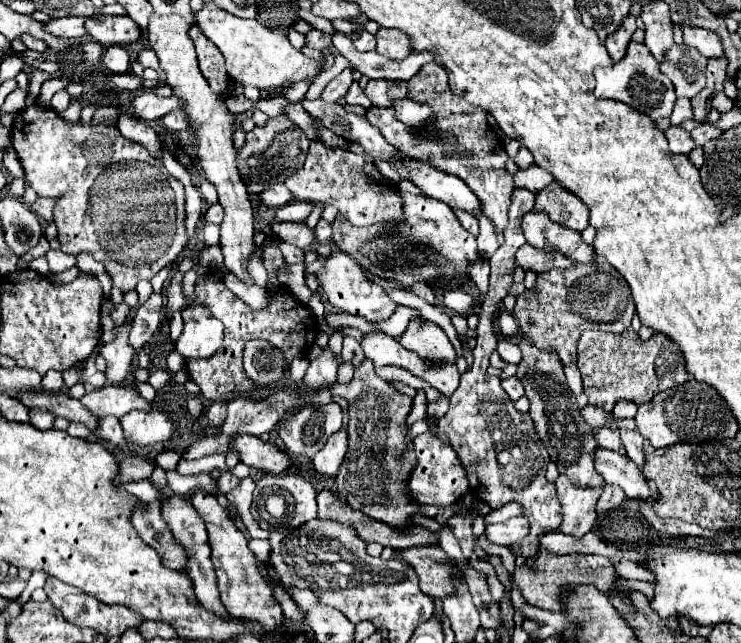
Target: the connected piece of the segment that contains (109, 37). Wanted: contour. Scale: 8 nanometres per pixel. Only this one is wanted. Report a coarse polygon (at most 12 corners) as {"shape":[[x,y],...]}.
{"shape":[[129,16],[89,20],[87,34],[103,46],[137,42],[141,26]]}

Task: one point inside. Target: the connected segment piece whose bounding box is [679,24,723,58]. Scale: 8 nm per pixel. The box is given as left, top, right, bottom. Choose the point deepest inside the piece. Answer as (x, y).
(708, 43)

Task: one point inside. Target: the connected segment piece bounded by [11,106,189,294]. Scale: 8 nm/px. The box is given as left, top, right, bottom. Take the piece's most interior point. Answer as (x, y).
(131, 215)

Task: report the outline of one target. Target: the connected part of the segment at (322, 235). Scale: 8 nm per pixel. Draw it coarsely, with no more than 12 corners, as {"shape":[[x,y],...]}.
{"shape":[[319,218],[315,236],[319,242],[331,238],[331,224]]}

